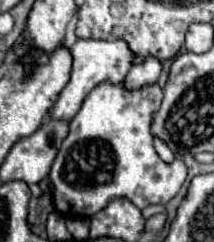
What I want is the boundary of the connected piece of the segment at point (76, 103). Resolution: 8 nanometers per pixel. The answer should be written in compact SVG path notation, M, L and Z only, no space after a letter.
M77 40L71 46L71 54L73 54L71 78L69 78L69 84L59 94L55 106L51 108L51 118L71 120L79 112L85 96L97 84L101 84L101 80L113 80L115 84L117 84L117 80L125 80L127 72L131 70L131 66L135 62L135 52L131 52L131 48L125 40Z

